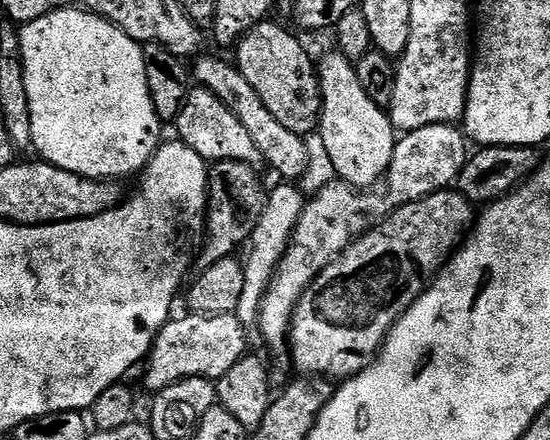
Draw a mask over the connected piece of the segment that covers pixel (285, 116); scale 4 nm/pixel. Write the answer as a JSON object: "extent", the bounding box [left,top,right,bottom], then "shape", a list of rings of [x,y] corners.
{"extent":[236,20,322,135],"shape":[[[274,20],[259,22],[243,36],[236,47],[236,65],[244,80],[256,88],[256,96],[264,100],[264,108],[272,112],[273,118],[288,128],[288,132],[300,135],[313,134],[319,129],[322,121],[322,89],[318,83],[318,71],[315,59],[310,59],[308,51],[302,47],[302,42],[297,38],[297,33],[289,34],[282,26],[277,26]]]}

